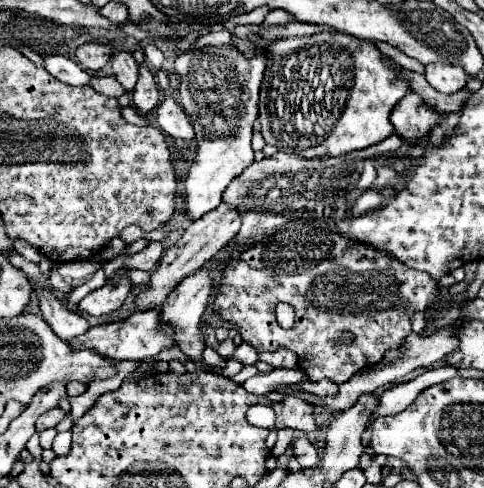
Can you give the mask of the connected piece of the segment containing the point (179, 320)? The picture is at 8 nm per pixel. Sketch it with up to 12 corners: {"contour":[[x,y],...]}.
{"contour":[[220,260],[186,276],[160,310],[174,340],[204,366],[200,318]]}

